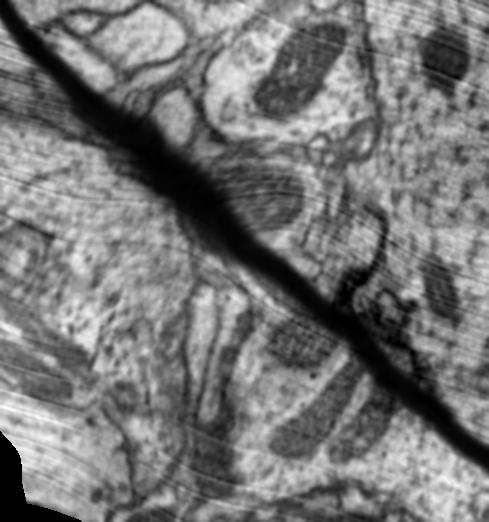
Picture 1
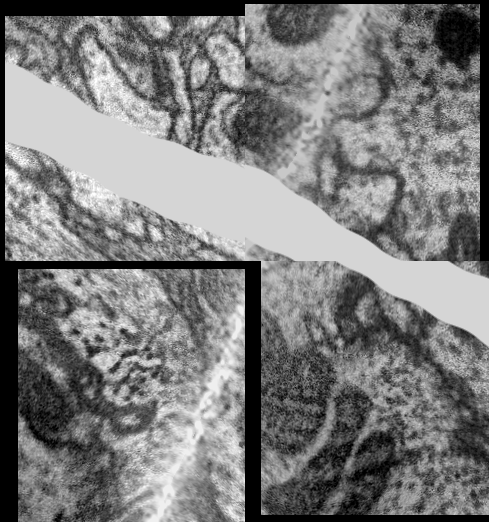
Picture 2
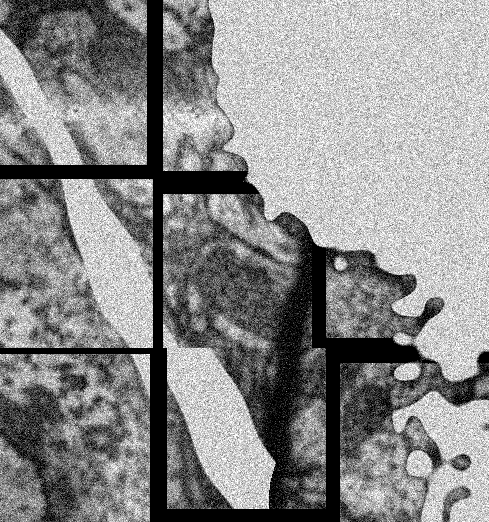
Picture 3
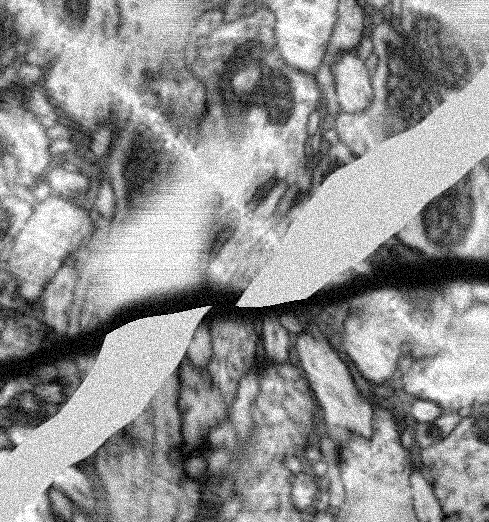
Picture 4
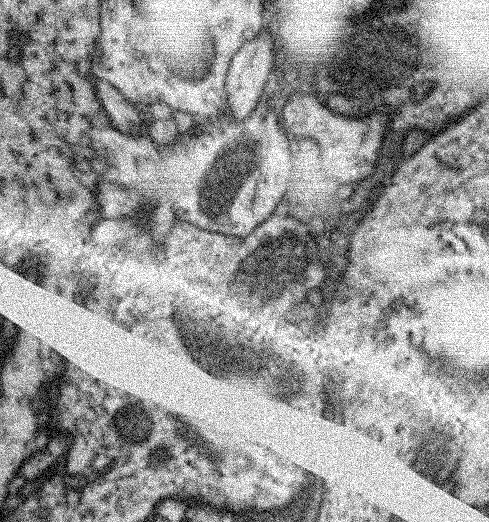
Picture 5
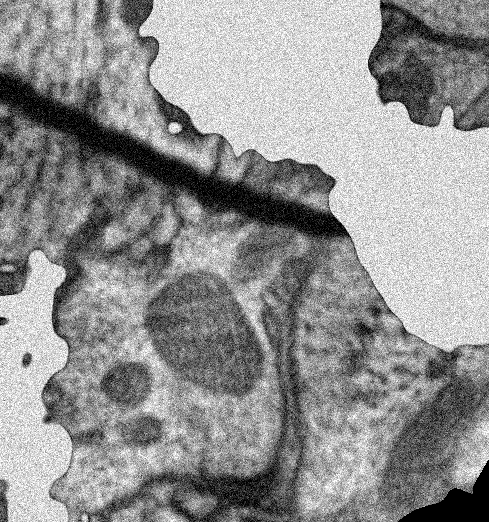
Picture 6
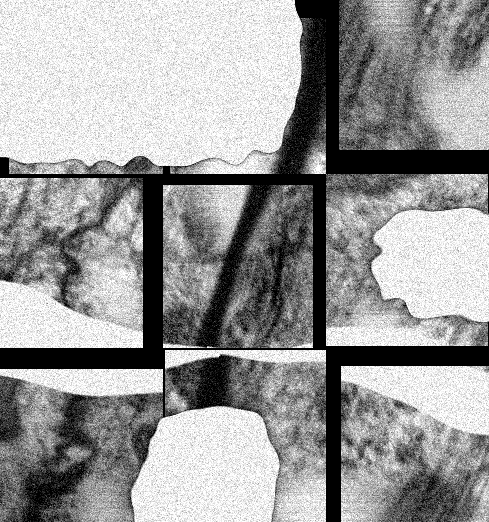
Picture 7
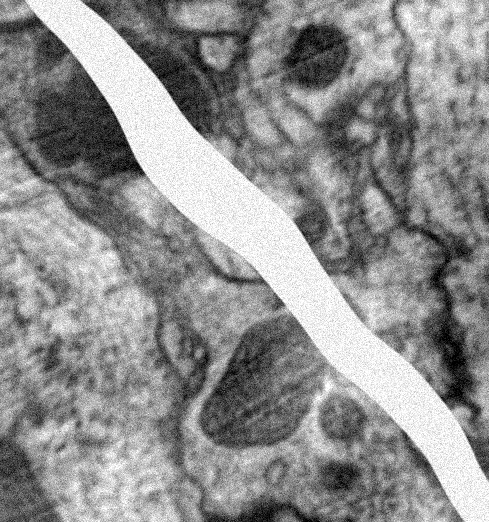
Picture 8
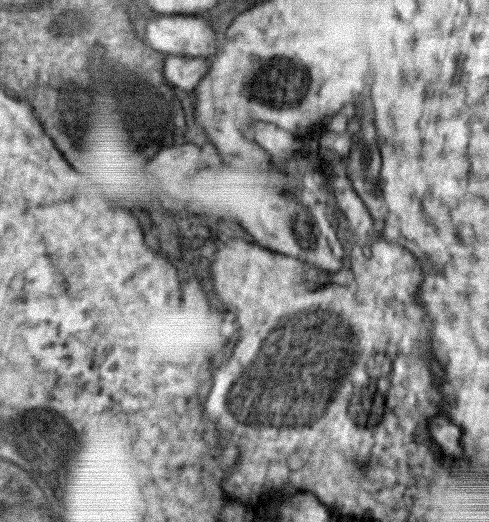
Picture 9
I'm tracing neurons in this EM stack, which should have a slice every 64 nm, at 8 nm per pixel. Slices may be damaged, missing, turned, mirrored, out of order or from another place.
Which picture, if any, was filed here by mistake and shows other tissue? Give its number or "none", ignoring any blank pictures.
4

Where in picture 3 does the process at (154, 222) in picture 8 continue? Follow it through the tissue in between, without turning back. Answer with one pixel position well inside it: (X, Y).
(131, 156)

